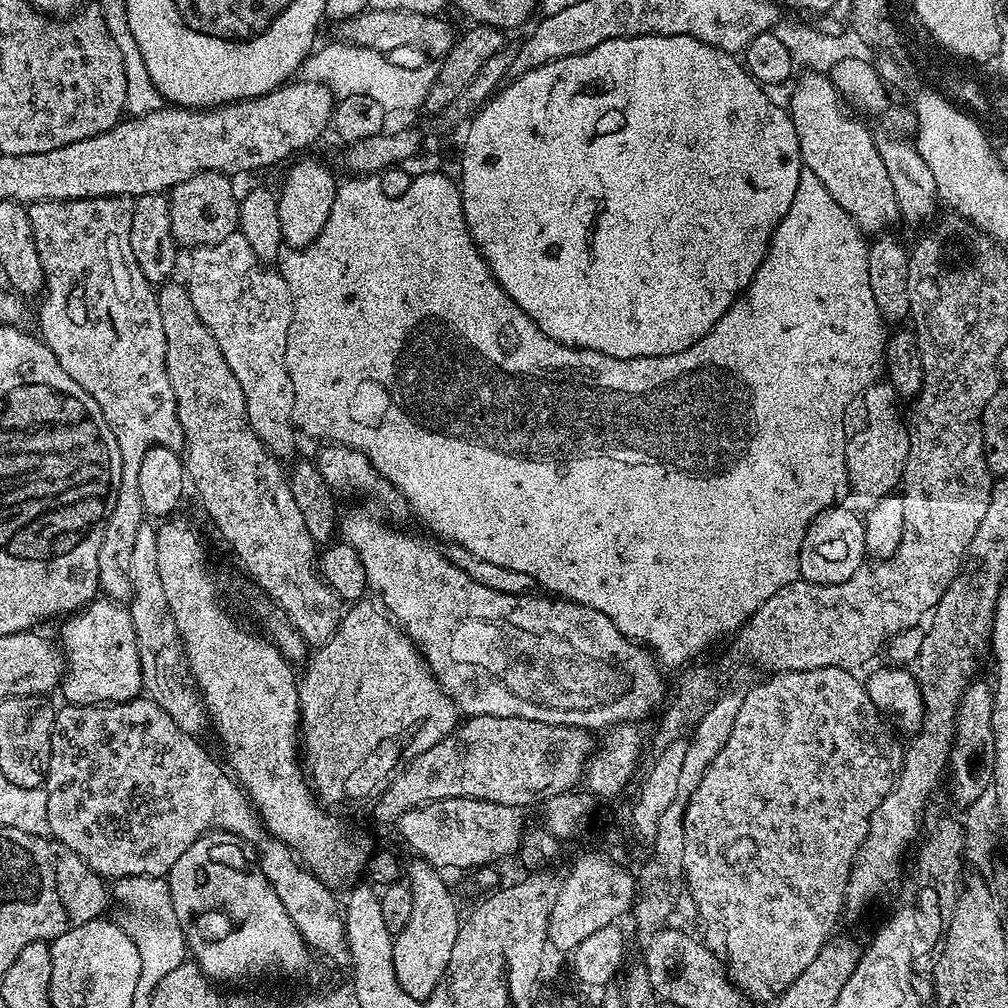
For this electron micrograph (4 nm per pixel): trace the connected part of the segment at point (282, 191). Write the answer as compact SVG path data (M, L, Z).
M297 159L291 165L284 185L278 188L278 222L282 226L284 244L290 248L305 248L310 246L322 234L326 222L330 218L330 210L334 206L338 180L332 177L332 172L320 160Z

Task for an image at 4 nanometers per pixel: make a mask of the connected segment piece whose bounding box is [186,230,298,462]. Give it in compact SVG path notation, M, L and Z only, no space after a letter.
M239 230L230 234L230 238L222 238L222 242L202 246L191 253L192 265L188 268L186 287L190 294L190 302L202 318L206 330L214 334L214 342L218 342L218 350L222 350L222 358L226 358L226 366L234 370L234 378L238 378L238 386L242 386L242 394L246 402L244 413L248 416L250 426L258 434L261 442L277 460L287 461L287 456L295 457L296 436L298 429L292 423L294 410L294 386L290 382L290 374L286 370L286 338L292 321L292 295L290 286L280 277L279 271L265 266L250 250L250 242Z

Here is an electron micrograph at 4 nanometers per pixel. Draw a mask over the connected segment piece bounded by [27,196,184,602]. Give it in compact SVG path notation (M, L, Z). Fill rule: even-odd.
M99 196L89 200L39 200L37 204L27 205L30 226L34 234L34 242L38 250L38 258L44 267L44 301L40 304L40 329L38 335L44 345L54 354L54 358L98 402L98 410L106 418L114 438L118 442L118 450L122 454L122 482L116 495L114 506L109 511L106 530L102 534L102 546L98 546L98 582L100 592L109 600L117 602L128 602L132 597L130 584L130 554L133 553L133 543L137 538L137 531L142 521L142 509L136 495L138 490L138 466L151 448L174 448L177 450L184 447L184 431L182 422L178 422L178 410L174 398L174 386L170 382L170 374L166 370L166 330L162 330L162 314L160 313L160 302L158 292L153 285L149 284L147 278L138 270L138 262L134 262L134 254L130 250L130 218L132 217L133 201L127 196Z

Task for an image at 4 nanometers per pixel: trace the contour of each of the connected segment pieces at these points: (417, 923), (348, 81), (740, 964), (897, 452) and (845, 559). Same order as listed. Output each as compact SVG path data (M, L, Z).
M415 863L406 868L406 887L412 892L412 909L410 922L406 922L403 930L395 933L393 939L394 974L410 998L427 1002L450 962L462 916L456 913L456 900L447 882L440 877L443 875L431 864Z
M344 42L335 43L328 44L325 48L317 47L309 55L302 69L303 79L328 85L333 97L336 98L350 94L370 94L370 98L374 98L374 102L382 102L382 106L389 113L408 112L411 108L419 109L423 105L426 94L436 77L437 65L435 63L424 64L421 68L403 68L402 65L395 64L392 58L389 58L385 53L378 52L374 48L358 48L354 44Z
M820 668L820 669L803 669L801 672L777 672L769 675L768 681L765 684L752 684L746 694L745 702L742 704L742 710L738 713L738 718L734 720L734 730L730 733L729 741L726 742L726 746L722 747L722 752L714 758L710 767L706 770L705 776L702 778L702 782L698 785L698 790L695 791L693 798L690 800L690 804L686 807L685 812L685 845L683 847L683 859L684 874L683 883L686 885L686 892L692 895L692 900L696 903L696 908L700 911L700 916L704 920L709 920L712 924L717 924L722 931L728 935L728 940L732 944L728 944L724 948L723 955L726 957L726 968L730 973L735 985L744 993L745 997L751 998L752 996L756 1000L769 1000L769 1002L775 1001L779 998L784 991L790 986L802 970L806 966L813 962L817 957L818 952L822 950L825 943L827 943L830 937L833 935L832 927L836 924L836 919L840 916L840 908L845 907L846 893L848 890L848 879L852 873L852 864L856 860L858 850L862 846L862 842L866 838L868 833L868 823L870 818L874 814L874 810L878 806L878 802L882 802L882 798L886 798L886 794L894 786L896 776L900 773L900 767L904 761L904 748L902 744L899 744L894 737L888 733L889 725L882 719L882 713L874 706L874 702L870 702L870 694L866 687L865 681L856 677L855 671L846 668Z
M877 382L866 386L852 400L846 417L846 439L844 442L844 457L846 458L846 470L848 471L848 483L853 493L864 499L864 502L881 500L884 496L895 493L901 483L904 474L904 459L910 450L910 438L908 437L909 425L900 417L898 397L891 384Z
M833 506L820 512L810 522L802 538L800 574L812 584L837 584L846 582L860 564L865 563L864 522L845 506Z

